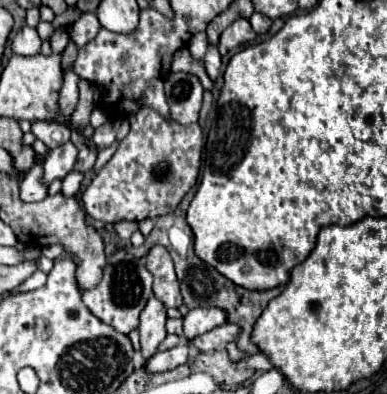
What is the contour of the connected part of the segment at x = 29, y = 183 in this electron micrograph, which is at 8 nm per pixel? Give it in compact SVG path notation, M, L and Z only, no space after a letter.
M35 164L27 172L27 176L21 184L21 200L23 202L39 202L47 196L47 186L41 182L41 178L43 178L43 164Z

